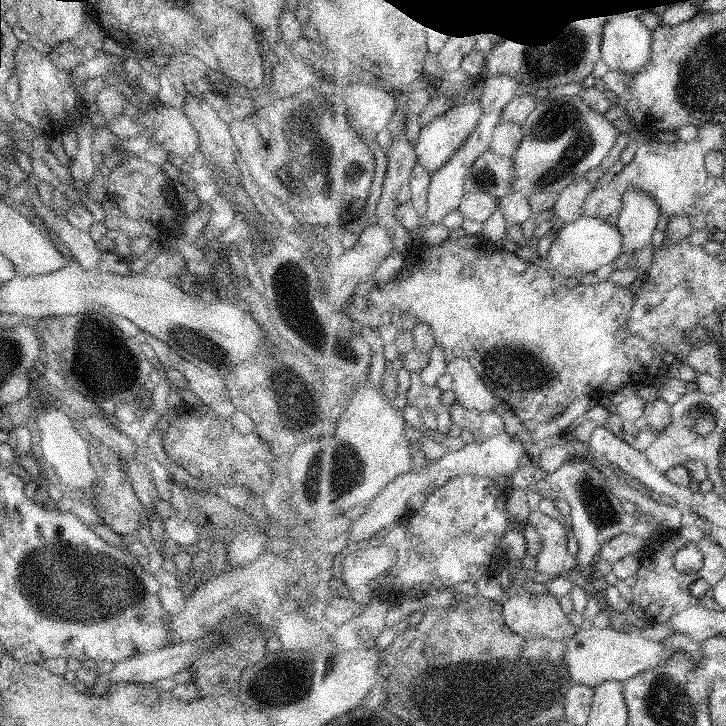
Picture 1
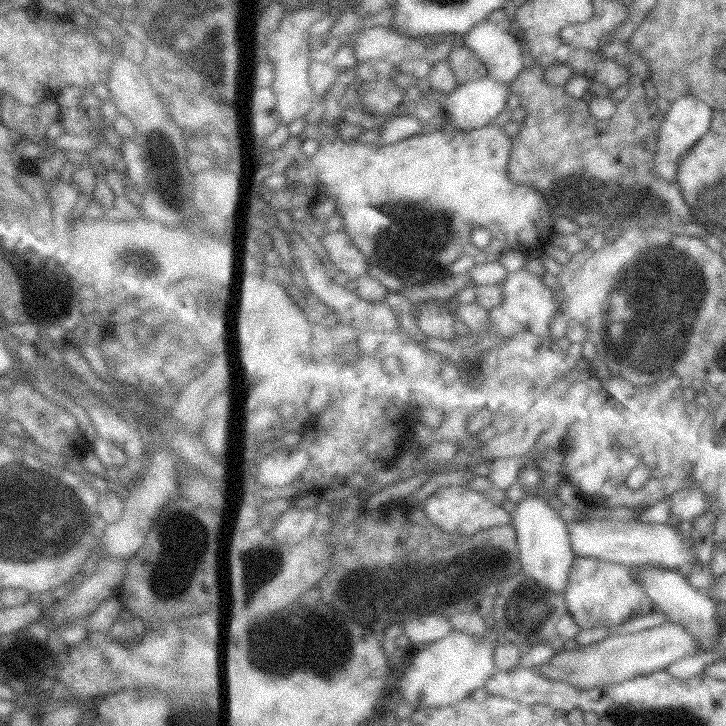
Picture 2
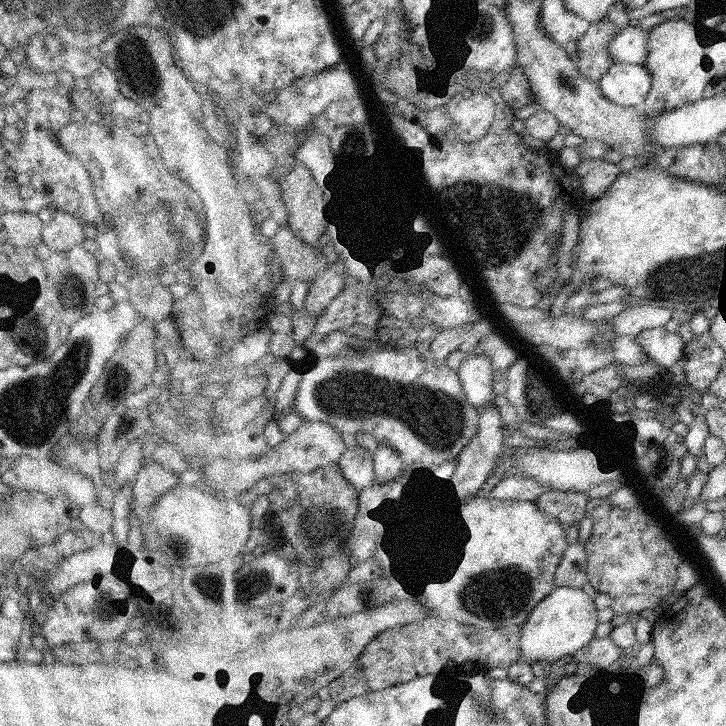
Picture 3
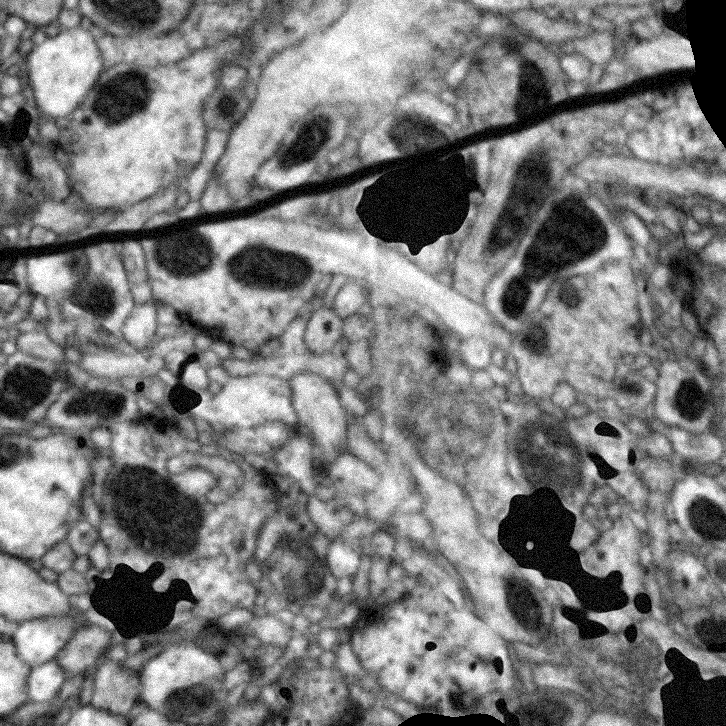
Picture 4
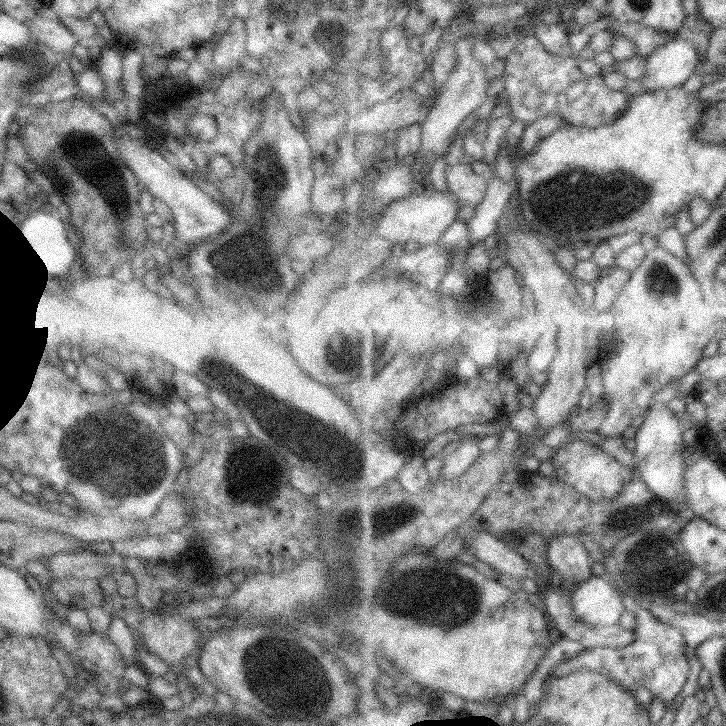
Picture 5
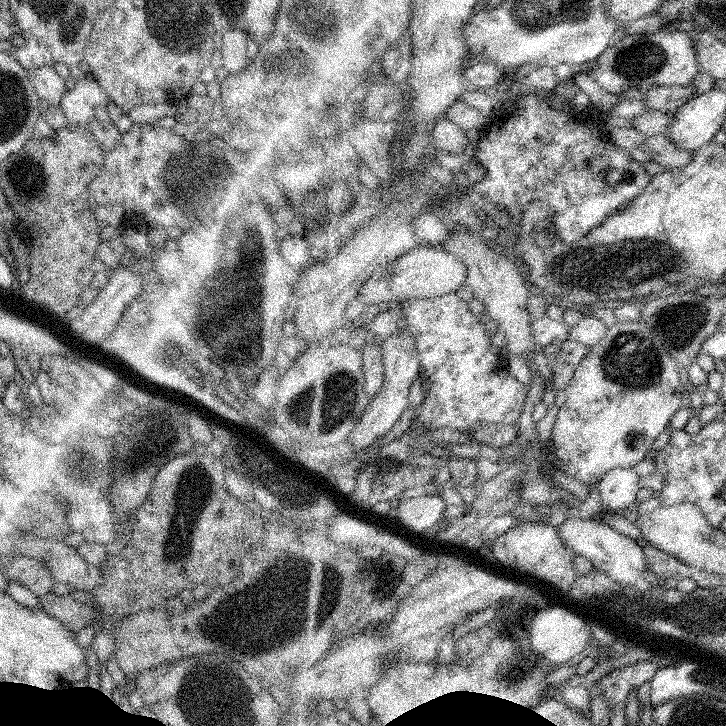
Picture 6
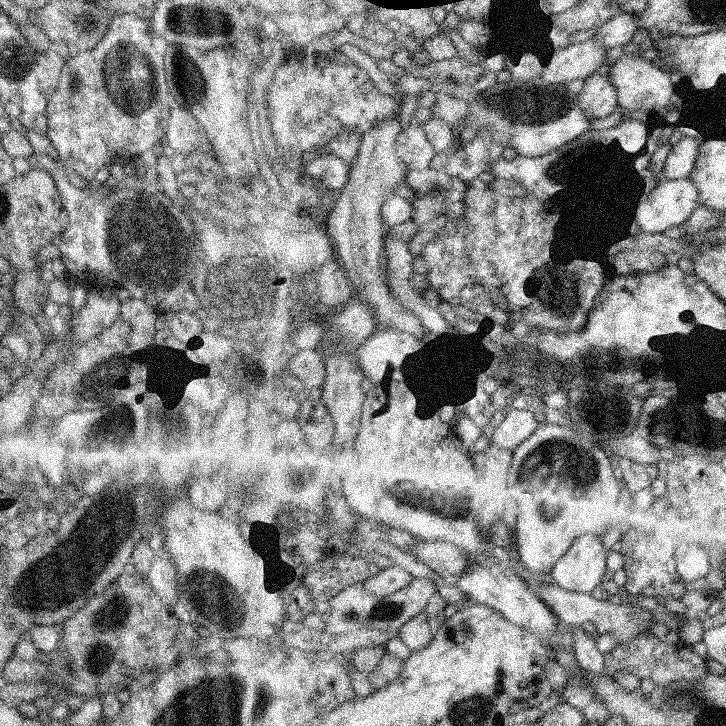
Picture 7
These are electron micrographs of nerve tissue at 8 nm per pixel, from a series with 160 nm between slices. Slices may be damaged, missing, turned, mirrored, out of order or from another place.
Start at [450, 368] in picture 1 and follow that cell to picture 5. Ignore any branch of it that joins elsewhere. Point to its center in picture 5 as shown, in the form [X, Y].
[462, 183]

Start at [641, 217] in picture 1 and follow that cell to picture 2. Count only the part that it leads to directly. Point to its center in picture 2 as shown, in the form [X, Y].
[494, 43]

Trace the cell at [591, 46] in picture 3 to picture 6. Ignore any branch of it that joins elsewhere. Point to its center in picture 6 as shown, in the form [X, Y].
[665, 99]

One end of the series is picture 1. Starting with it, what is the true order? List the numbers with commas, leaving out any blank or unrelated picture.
1, 2, 5, 6, 7, 4, 3

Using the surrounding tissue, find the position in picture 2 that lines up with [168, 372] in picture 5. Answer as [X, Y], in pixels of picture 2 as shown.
[72, 435]

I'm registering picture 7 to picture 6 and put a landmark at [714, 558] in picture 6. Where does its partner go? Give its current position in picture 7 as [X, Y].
[666, 652]

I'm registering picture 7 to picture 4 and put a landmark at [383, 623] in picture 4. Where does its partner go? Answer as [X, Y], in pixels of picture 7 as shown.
[354, 140]

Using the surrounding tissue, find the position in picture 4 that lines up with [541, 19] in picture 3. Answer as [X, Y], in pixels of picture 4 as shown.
[119, 709]

